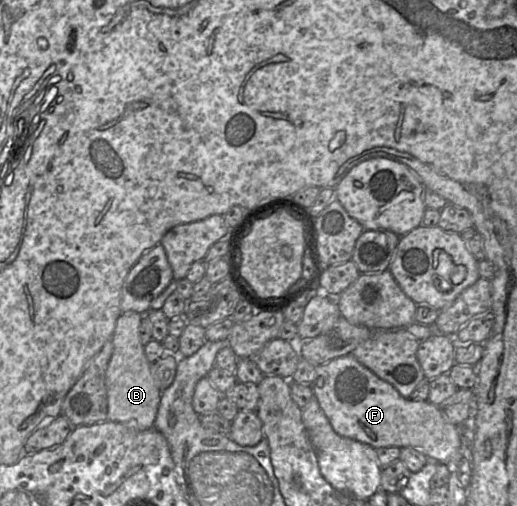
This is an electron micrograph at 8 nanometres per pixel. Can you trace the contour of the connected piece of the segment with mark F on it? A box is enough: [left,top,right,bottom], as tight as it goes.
[311,355,464,467]

